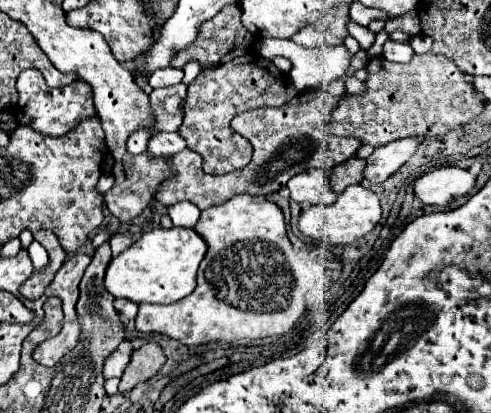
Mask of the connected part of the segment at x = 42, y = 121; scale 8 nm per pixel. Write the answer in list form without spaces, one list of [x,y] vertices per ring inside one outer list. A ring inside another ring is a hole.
[[[25,69],[17,79],[17,91],[19,91],[19,121],[23,125],[29,125],[37,133],[49,135],[49,137],[61,137],[69,133],[73,127],[77,127],[83,119],[89,119],[97,115],[93,107],[93,89],[85,81],[75,81],[67,87],[47,87],[41,71],[37,69]]]

